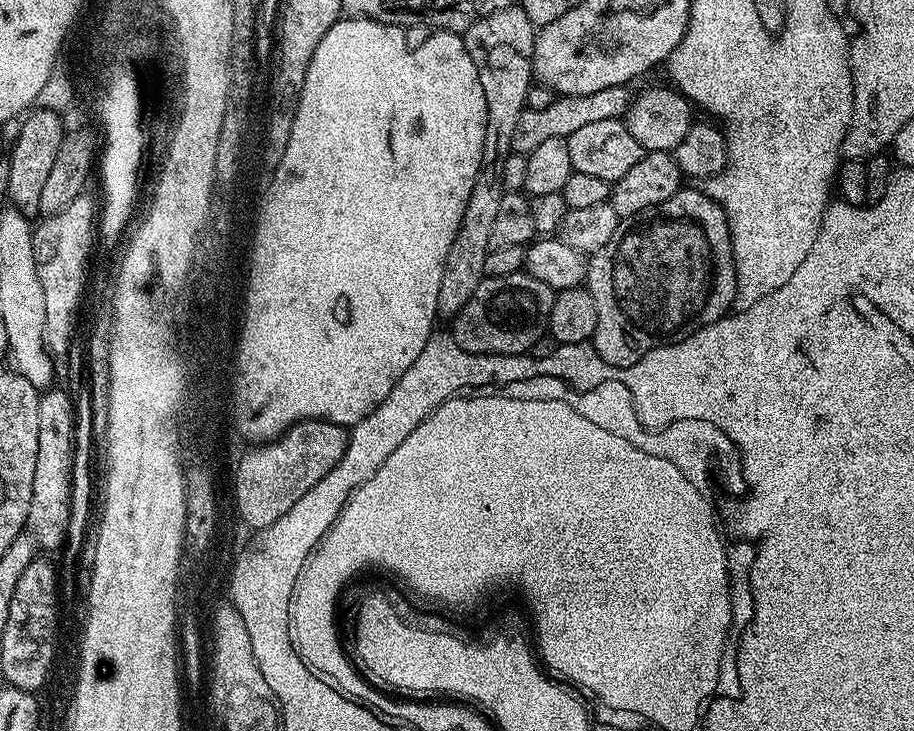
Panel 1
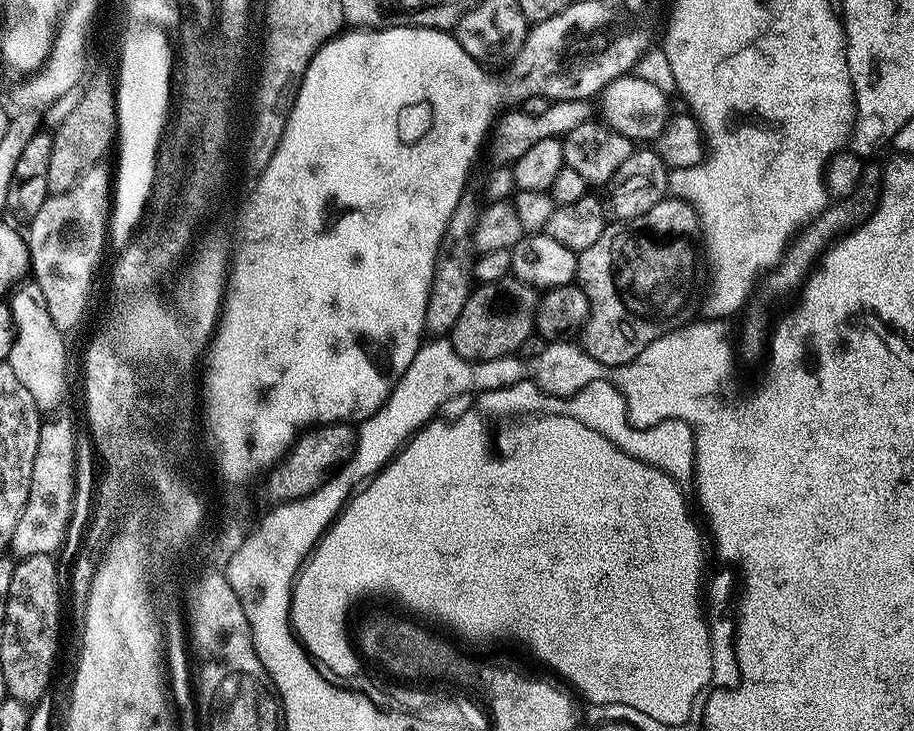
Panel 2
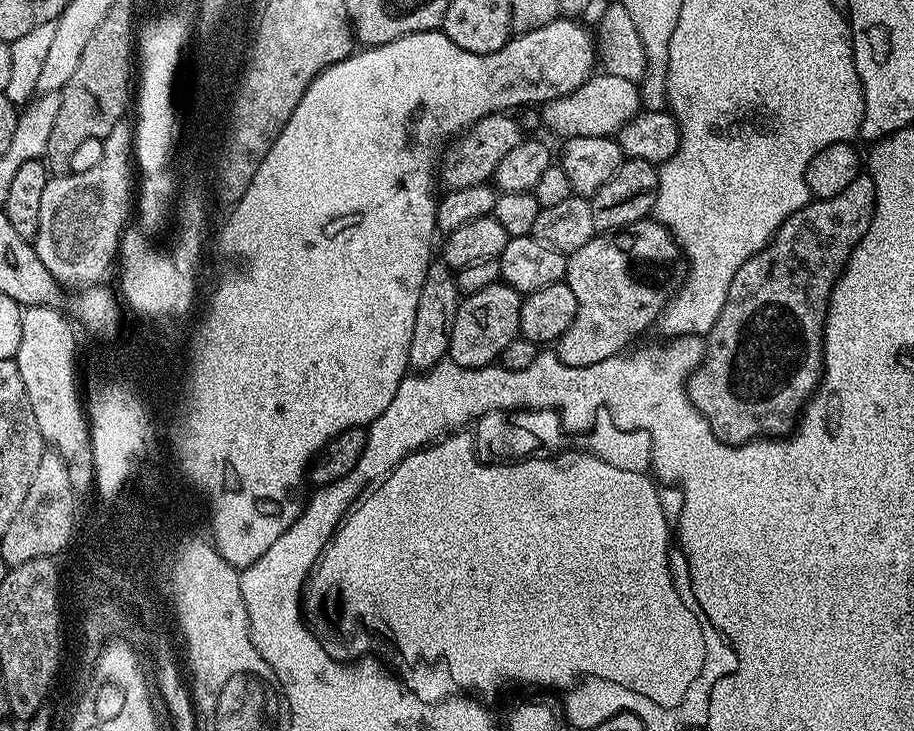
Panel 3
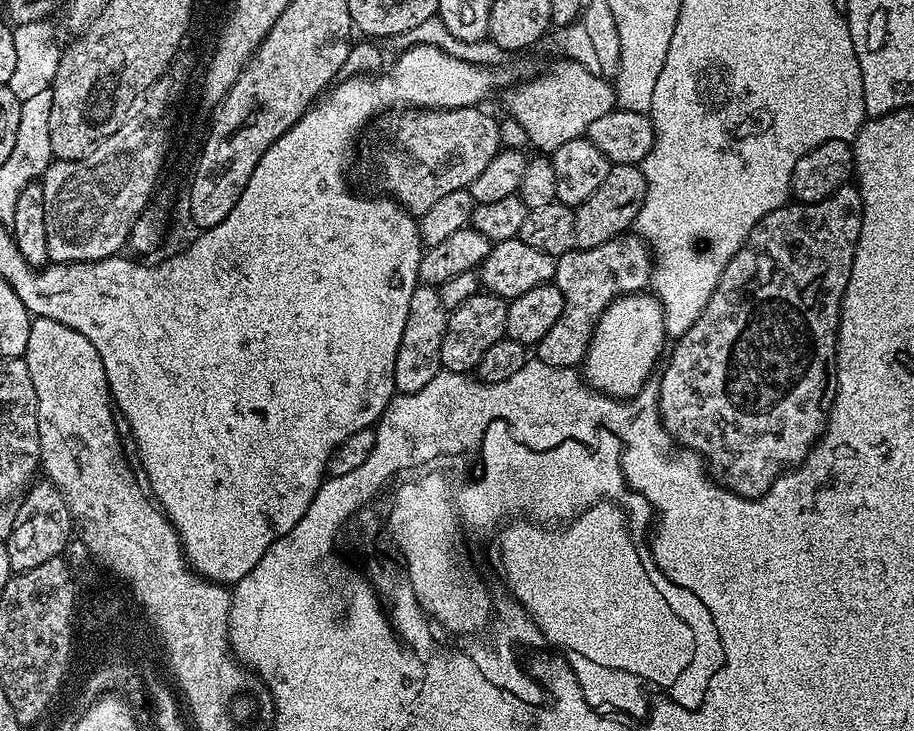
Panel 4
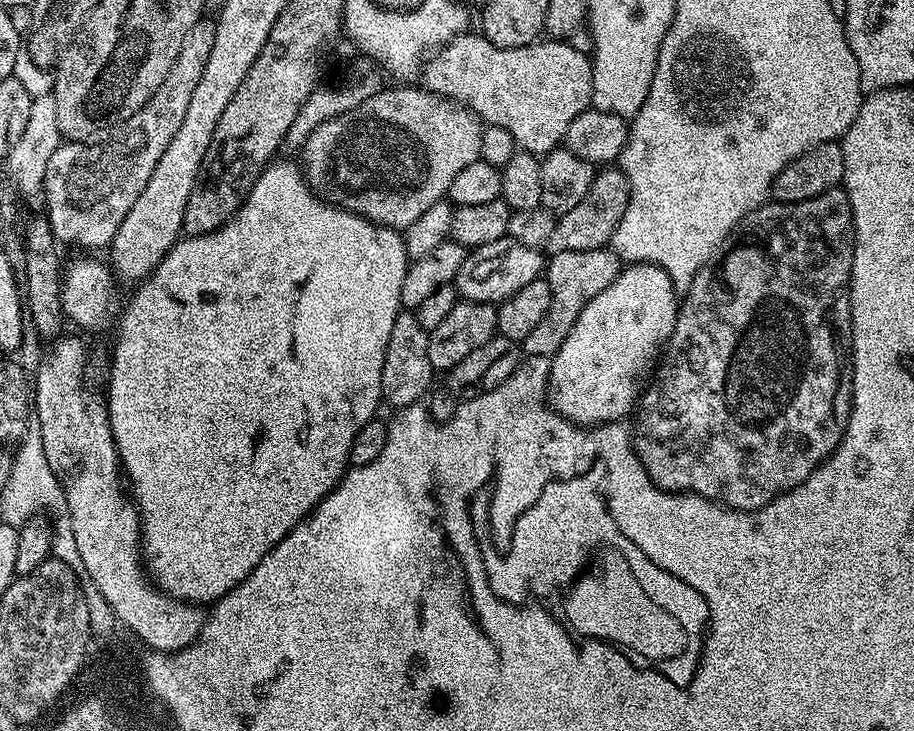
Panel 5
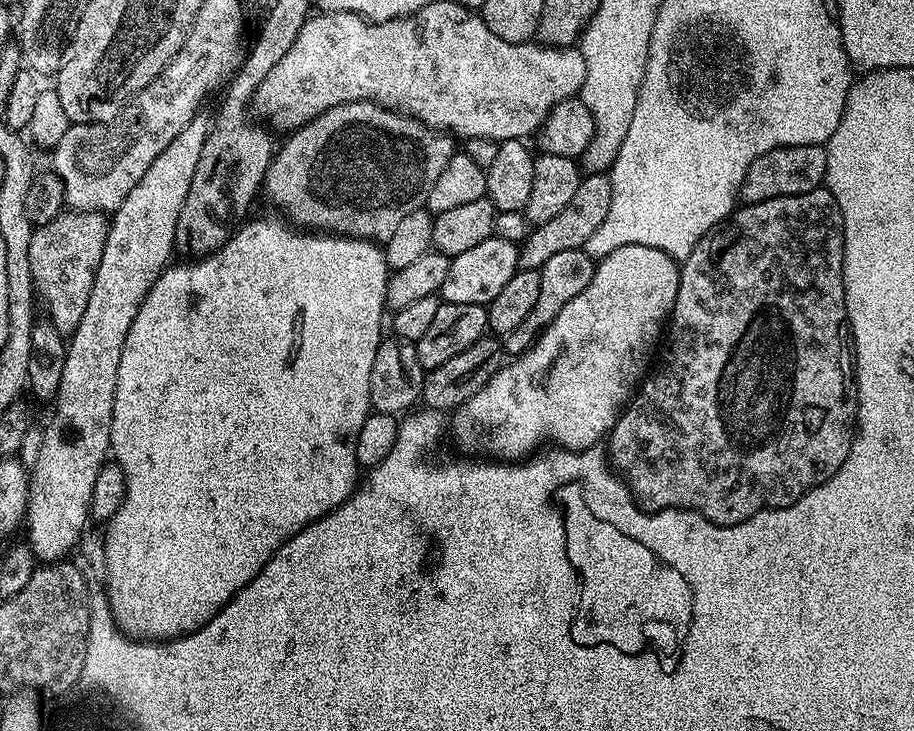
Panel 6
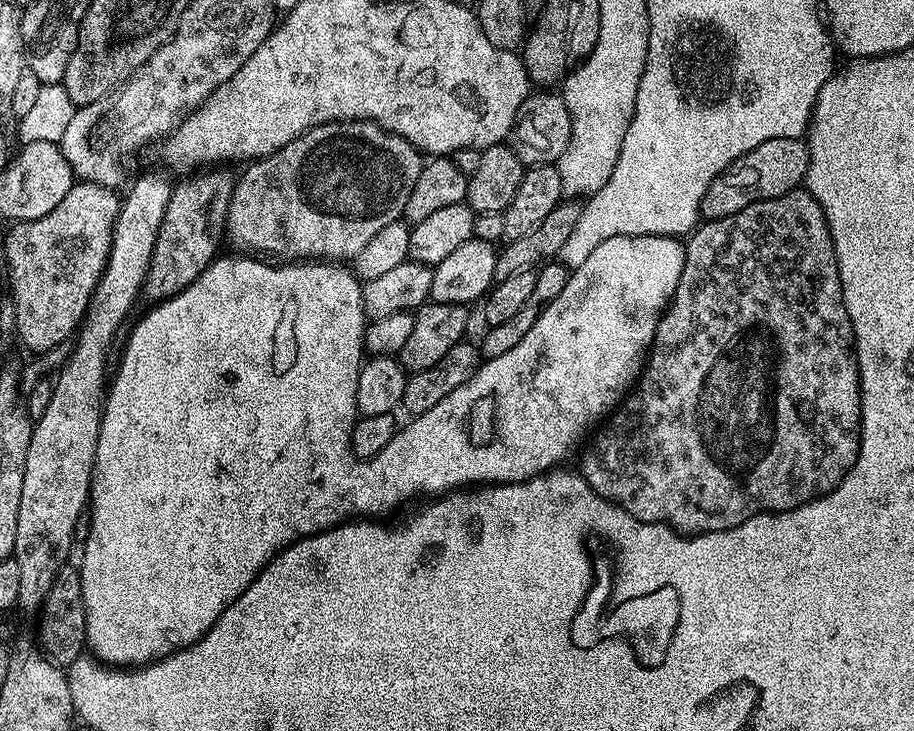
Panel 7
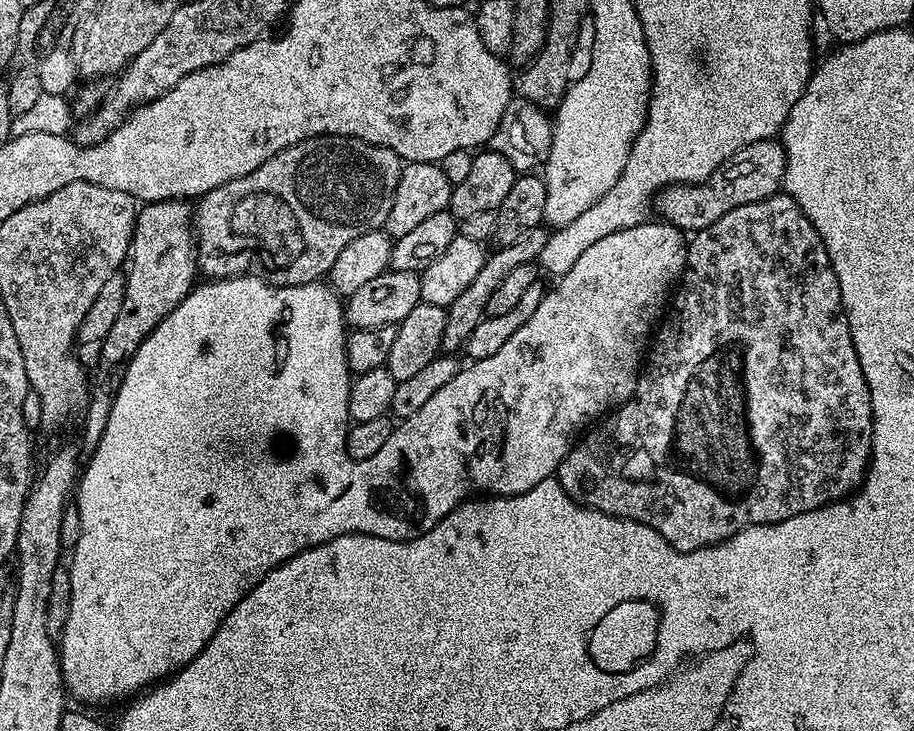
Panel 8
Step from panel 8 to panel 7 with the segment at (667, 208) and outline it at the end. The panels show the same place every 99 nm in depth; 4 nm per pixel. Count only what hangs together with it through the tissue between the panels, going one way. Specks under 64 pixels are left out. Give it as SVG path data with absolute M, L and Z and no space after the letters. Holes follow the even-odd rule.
M770 138L741 160L733 162L731 168L710 184L704 196L702 212L708 220L717 220L730 214L738 214L746 206L759 200L769 200L797 191L805 183L808 174L808 146L803 139Z

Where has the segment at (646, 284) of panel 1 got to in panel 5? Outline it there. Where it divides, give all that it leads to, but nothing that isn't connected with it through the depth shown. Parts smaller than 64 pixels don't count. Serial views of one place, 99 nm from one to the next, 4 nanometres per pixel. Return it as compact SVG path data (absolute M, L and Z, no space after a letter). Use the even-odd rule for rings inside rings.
M608 246L594 250L557 252L551 259L546 264L546 279L552 291L550 310L546 318L542 318L542 322L538 322L538 326L534 326L534 330L530 330L530 334L526 334L526 338L522 341L522 352L525 357L555 356L566 334L570 334L578 314L582 314L586 302L602 294L602 290L606 290L606 286L610 286L610 282L616 280L616 275L622 267L621 257Z

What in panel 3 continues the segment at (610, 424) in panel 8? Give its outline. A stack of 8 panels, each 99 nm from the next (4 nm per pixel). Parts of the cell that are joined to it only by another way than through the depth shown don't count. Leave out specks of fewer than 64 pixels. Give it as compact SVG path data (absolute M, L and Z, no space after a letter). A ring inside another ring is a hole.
M867 174L856 176L854 182L850 182L850 186L842 190L842 194L834 194L834 198L825 200L813 199L804 208L790 214L786 222L782 222L779 230L772 235L770 243L761 252L750 257L742 266L742 270L738 270L738 274L734 274L734 282L730 282L730 294L726 294L726 306L722 306L722 314L718 314L718 322L714 322L710 333L710 340L713 340L716 345L713 348L711 345L705 351L703 360L692 371L692 376L687 382L690 402L708 419L710 430L714 430L714 434L722 443L747 446L752 440L779 437L783 433L780 431L788 423L791 425L803 412L805 404L811 400L812 393L820 385L820 377L824 374L824 321L828 318L828 299L836 284L836 279L840 277L844 267L850 263L852 251L856 249L857 242L866 234L875 209L876 187L871 176Z

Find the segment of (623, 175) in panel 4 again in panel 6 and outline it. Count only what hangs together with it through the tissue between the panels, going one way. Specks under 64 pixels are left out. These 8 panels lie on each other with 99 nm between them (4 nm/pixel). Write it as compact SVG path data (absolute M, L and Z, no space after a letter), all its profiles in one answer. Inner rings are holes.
M588 174L583 177L578 186L578 194L562 210L562 214L554 214L550 222L535 225L529 231L528 237L519 245L520 268L543 268L546 262L550 262L551 256L561 250L574 250L583 248L584 244L594 234L602 222L610 214L610 202L612 201L612 181L604 174Z

